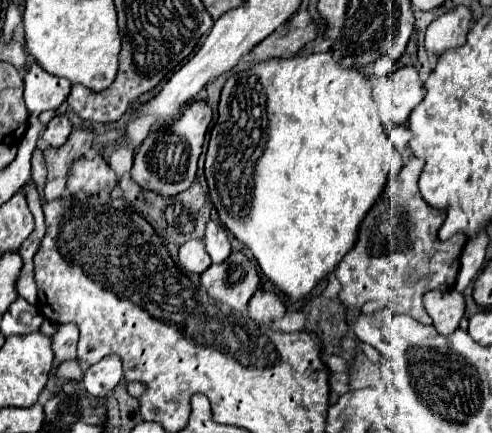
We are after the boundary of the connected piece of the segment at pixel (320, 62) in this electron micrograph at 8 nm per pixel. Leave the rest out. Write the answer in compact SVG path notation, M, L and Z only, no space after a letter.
M320 52L320 54L308 54L308 56L270 60L270 62L254 64L248 72L230 74L220 96L220 116L210 134L210 144L206 154L206 180L210 188L210 198L216 206L218 218L224 224L224 228L232 232L234 238L240 240L246 248L250 248L252 256L258 260L268 280L292 302L298 302L304 296L308 296L322 280L332 276L338 262L348 254L348 250L354 248L354 242L358 240L358 226L362 224L362 218L366 218L366 210L370 210L370 206L374 206L374 198L382 194L382 186L386 186L386 178L396 176L398 170L402 170L402 166L404 164L398 150L388 140L380 124L380 118L374 114L370 86L364 74L354 68L350 70L340 68L330 52Z

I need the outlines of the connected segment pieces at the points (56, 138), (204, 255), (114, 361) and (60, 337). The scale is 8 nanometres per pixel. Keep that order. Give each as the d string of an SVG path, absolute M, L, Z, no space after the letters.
M56 114L56 116L48 122L42 138L44 138L44 142L46 142L48 146L58 148L58 146L62 146L62 144L68 140L70 130L72 130L70 120L68 120L64 114Z
M190 240L186 242L180 252L178 252L178 264L182 270L192 272L192 274L202 274L212 262L210 256L204 248L202 240Z
M110 354L108 358L102 358L98 364L92 364L84 372L82 382L94 398L106 398L106 394L116 388L120 378L122 378L122 360L116 354Z
M60 324L54 338L52 338L56 362L74 360L76 358L76 344L78 344L78 326L76 324Z

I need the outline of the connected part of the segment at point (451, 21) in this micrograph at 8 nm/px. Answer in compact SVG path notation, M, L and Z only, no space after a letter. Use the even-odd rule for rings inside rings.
M458 6L436 18L426 30L426 50L434 56L442 56L446 50L460 48L466 42L470 18L470 10L464 6Z

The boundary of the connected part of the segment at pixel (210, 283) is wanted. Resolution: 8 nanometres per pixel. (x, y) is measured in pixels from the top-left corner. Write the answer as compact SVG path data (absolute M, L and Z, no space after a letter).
M232 252L222 264L212 264L200 282L214 300L224 302L230 312L242 314L258 290L260 278L246 254Z

